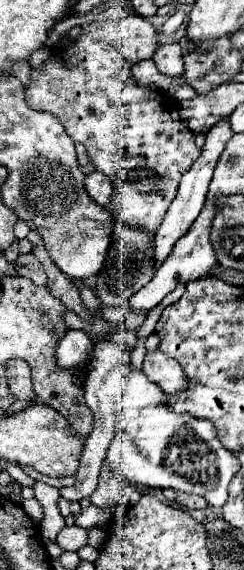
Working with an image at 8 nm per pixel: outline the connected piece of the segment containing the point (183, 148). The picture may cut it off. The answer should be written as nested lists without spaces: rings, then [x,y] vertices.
[[[119,20],[115,21],[104,21],[97,23],[90,23],[90,25],[84,25],[84,33],[82,33],[82,37],[80,39],[76,39],[76,43],[72,45],[72,47],[66,47],[66,49],[62,49],[60,53],[54,53],[46,63],[44,63],[44,67],[40,69],[40,71],[36,71],[36,69],[32,69],[32,81],[30,81],[30,85],[26,87],[26,103],[32,107],[32,109],[38,109],[38,111],[50,111],[52,115],[56,115],[58,119],[60,119],[60,123],[66,127],[66,131],[68,131],[68,135],[76,141],[76,143],[82,143],[84,147],[86,147],[86,151],[88,151],[88,157],[90,157],[90,163],[98,169],[98,171],[102,171],[106,177],[110,177],[110,181],[112,181],[112,185],[114,185],[114,193],[112,193],[112,211],[114,211],[114,215],[118,217],[118,219],[122,219],[122,221],[126,221],[130,227],[136,227],[136,229],[144,229],[144,231],[148,231],[148,233],[156,233],[156,229],[160,227],[160,223],[162,223],[162,219],[164,219],[164,215],[166,215],[166,211],[168,211],[168,205],[172,203],[172,197],[176,197],[176,185],[180,183],[180,177],[192,167],[192,161],[196,161],[196,157],[200,157],[200,147],[194,143],[194,133],[180,121],[180,117],[178,117],[178,109],[176,107],[170,107],[170,97],[168,95],[164,95],[164,93],[158,93],[158,91],[152,91],[152,89],[146,89],[146,87],[140,87],[140,85],[136,85],[134,81],[132,81],[132,77],[130,77],[130,63],[126,63],[122,57],[120,57],[120,53],[116,51],[116,47],[112,45],[112,37],[116,35],[116,23]]]

